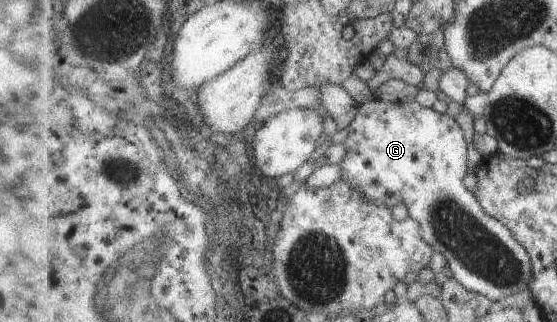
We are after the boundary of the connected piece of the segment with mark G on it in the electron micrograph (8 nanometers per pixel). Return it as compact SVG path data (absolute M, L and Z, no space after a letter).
M363 99L361 106L358 108L357 116L353 122L346 128L349 131L349 136L342 142L346 149L345 158L339 163L342 168L342 179L351 183L351 186L358 190L359 194L366 199L368 203L376 205L385 205L386 207L395 208L399 202L403 202L408 210L408 216L416 221L419 221L422 237L425 242L428 242L436 252L440 252L448 260L447 273L449 276L455 277L467 290L473 291L487 296L492 301L501 300L505 296L515 295L525 289L529 289L531 279L533 278L532 264L530 254L526 247L522 245L514 237L514 234L498 219L483 210L476 194L467 188L464 182L467 174L467 152L469 152L469 139L467 138L462 126L449 114L441 113L433 110L432 107L423 107L416 101L408 103L398 103L395 101L386 101L383 99Z

